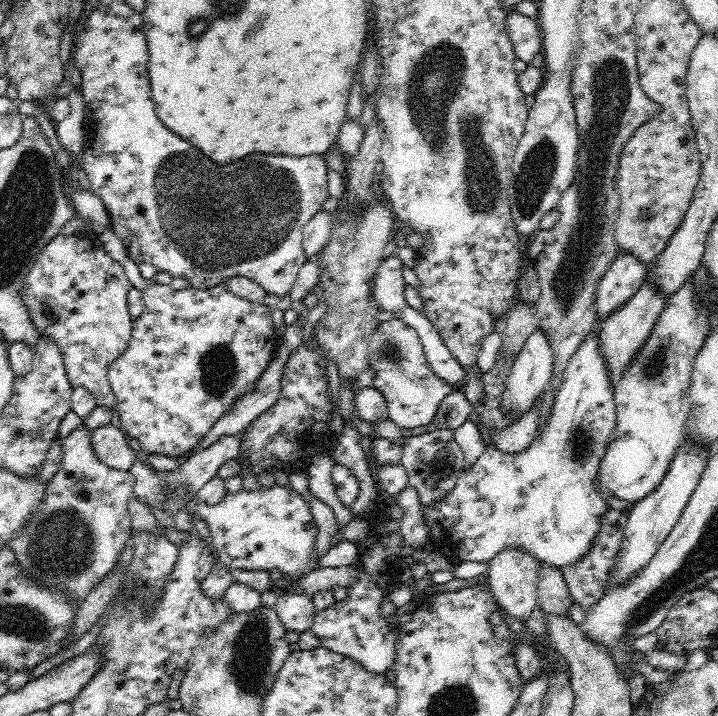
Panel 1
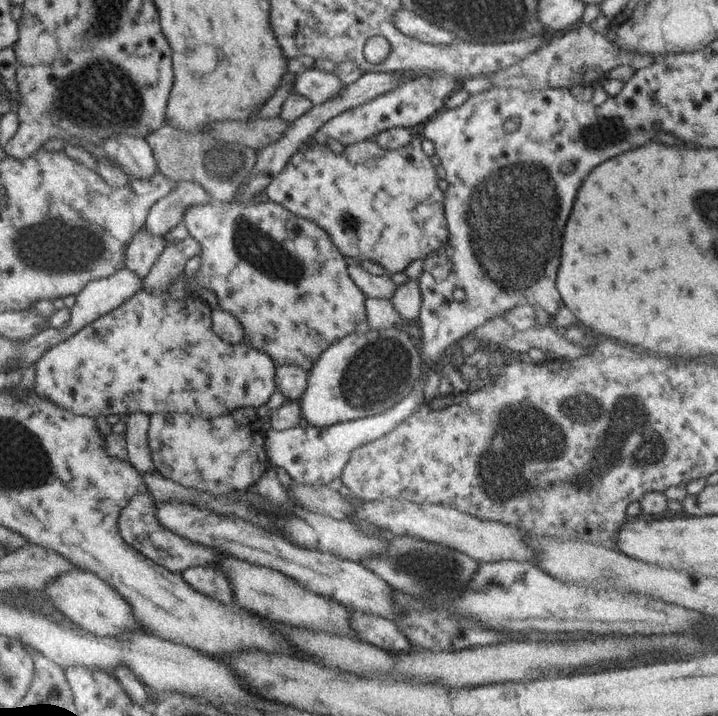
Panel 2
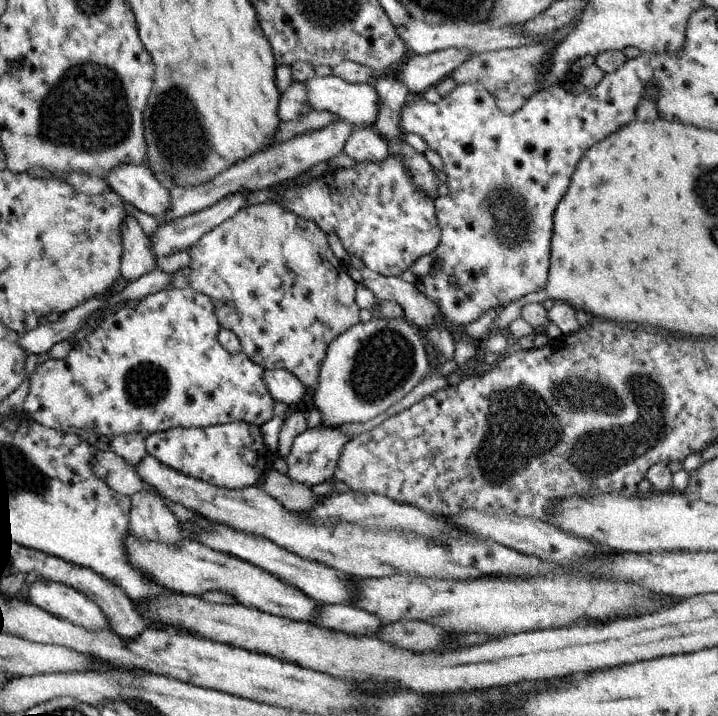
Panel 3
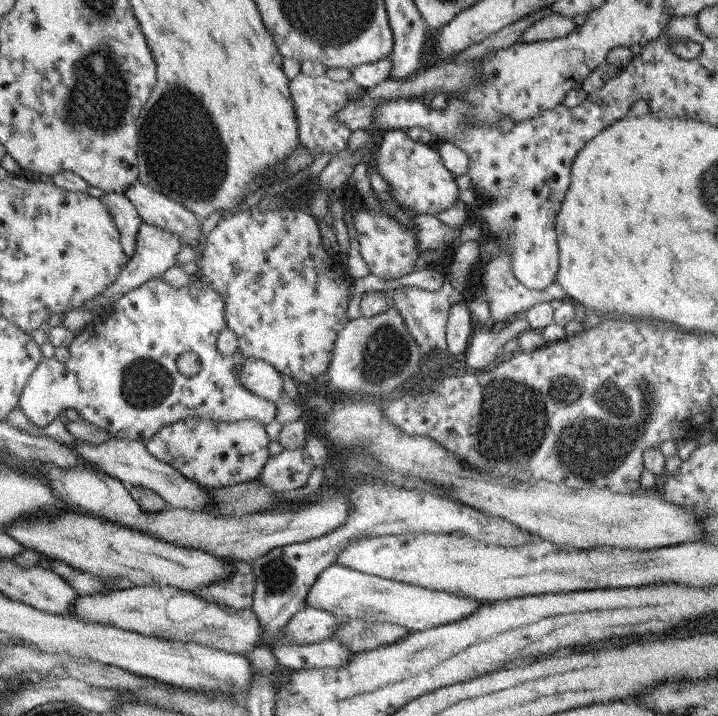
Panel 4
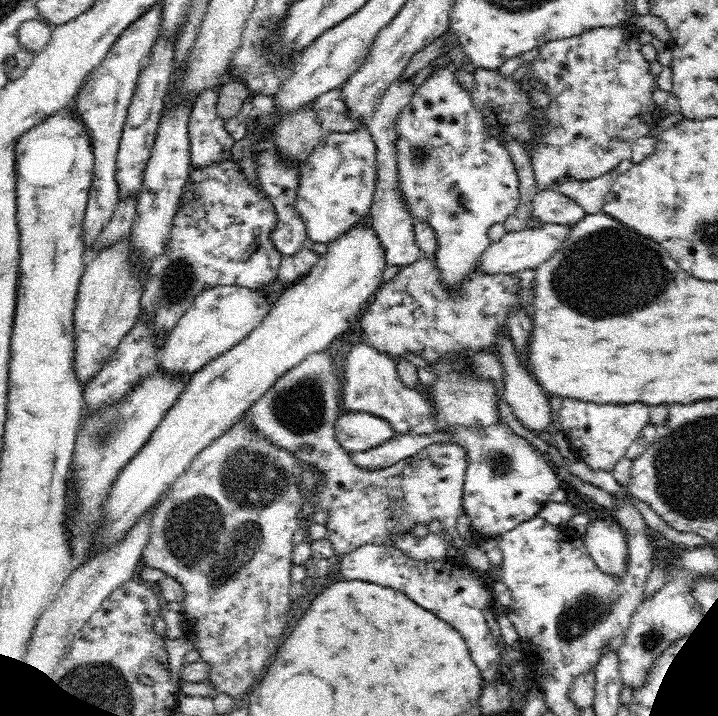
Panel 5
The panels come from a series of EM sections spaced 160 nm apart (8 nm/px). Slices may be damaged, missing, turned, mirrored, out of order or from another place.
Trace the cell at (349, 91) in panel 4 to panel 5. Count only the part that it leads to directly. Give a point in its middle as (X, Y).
(600, 435)

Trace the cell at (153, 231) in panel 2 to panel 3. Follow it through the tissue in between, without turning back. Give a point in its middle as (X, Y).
(267, 170)

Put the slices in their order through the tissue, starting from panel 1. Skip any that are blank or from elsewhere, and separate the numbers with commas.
1, 2, 3, 4, 5

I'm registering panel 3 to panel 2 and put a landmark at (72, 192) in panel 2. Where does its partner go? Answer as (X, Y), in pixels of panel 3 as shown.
(63, 208)

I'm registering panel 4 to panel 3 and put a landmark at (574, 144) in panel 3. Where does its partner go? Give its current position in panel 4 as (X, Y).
(574, 144)

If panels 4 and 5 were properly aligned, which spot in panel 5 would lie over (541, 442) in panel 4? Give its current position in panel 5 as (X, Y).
(211, 493)

